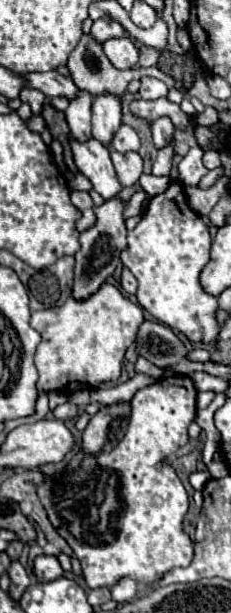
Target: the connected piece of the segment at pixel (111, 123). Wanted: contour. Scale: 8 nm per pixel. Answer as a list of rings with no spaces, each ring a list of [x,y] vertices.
[[[100,94],[94,96],[92,100],[92,136],[100,142],[104,142],[106,146],[110,146],[114,132],[120,128],[122,124],[122,102],[120,98],[116,98],[116,94]]]

